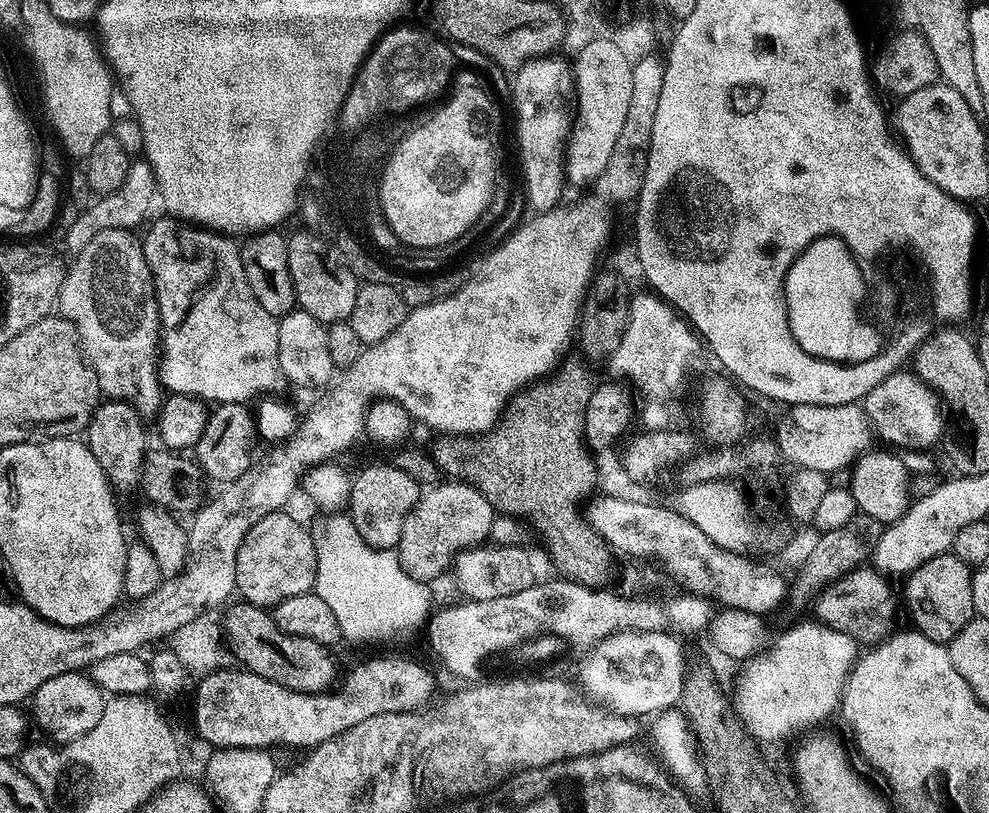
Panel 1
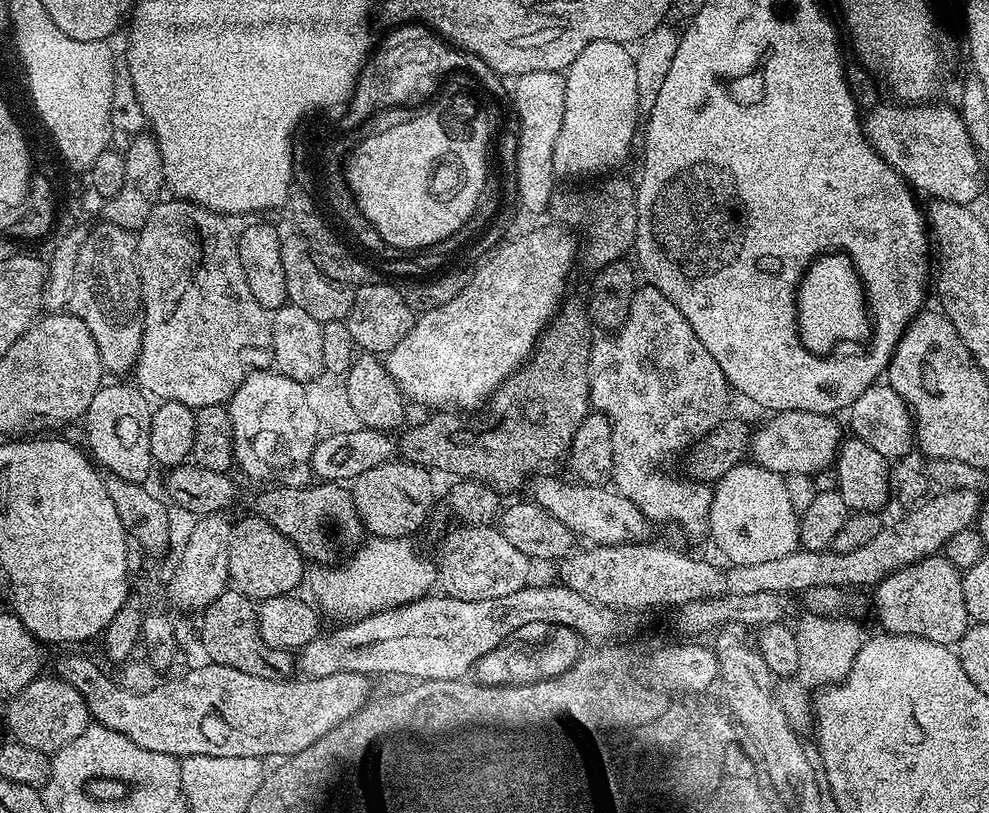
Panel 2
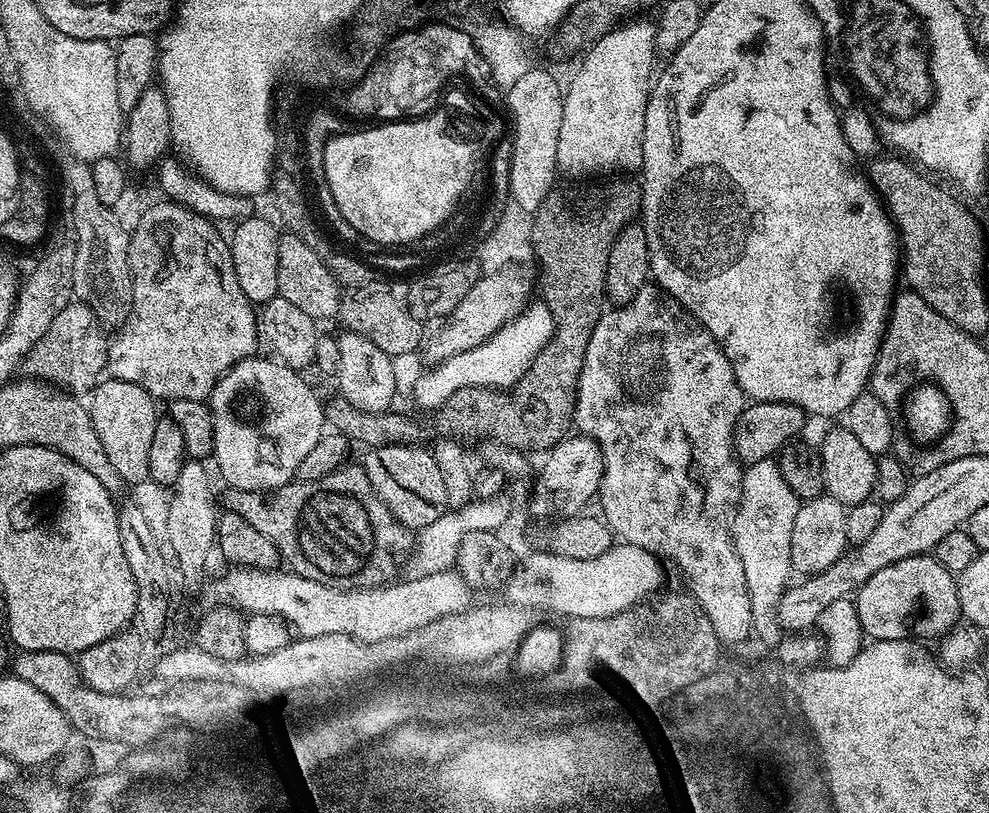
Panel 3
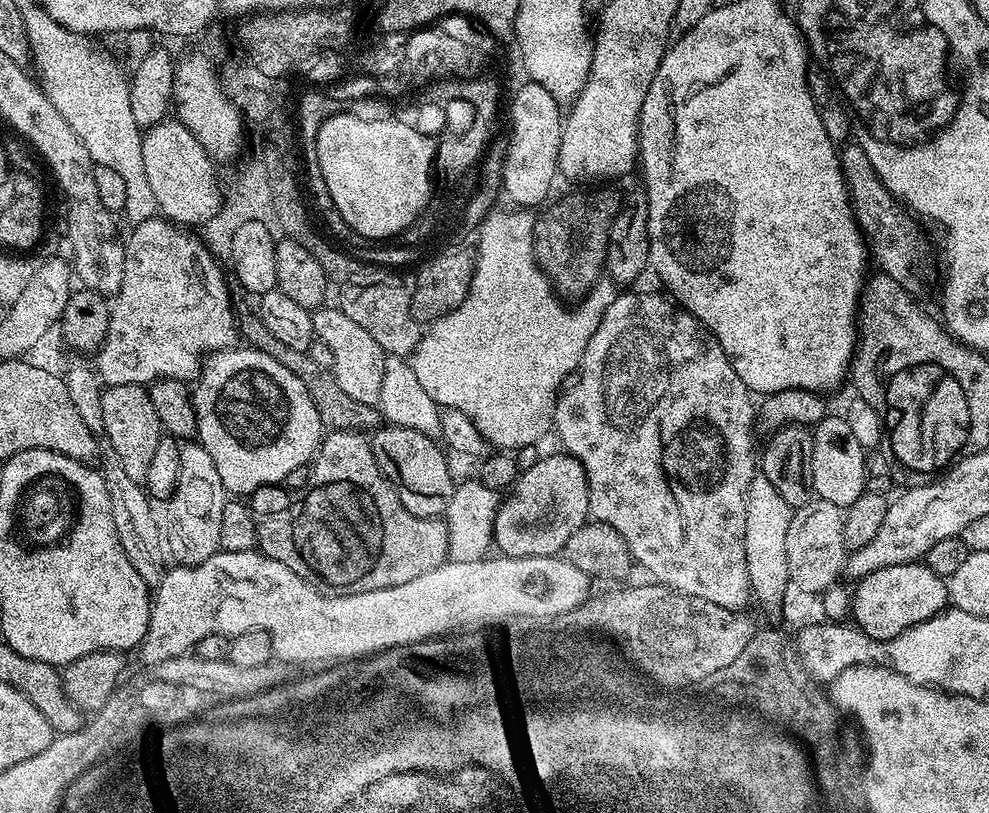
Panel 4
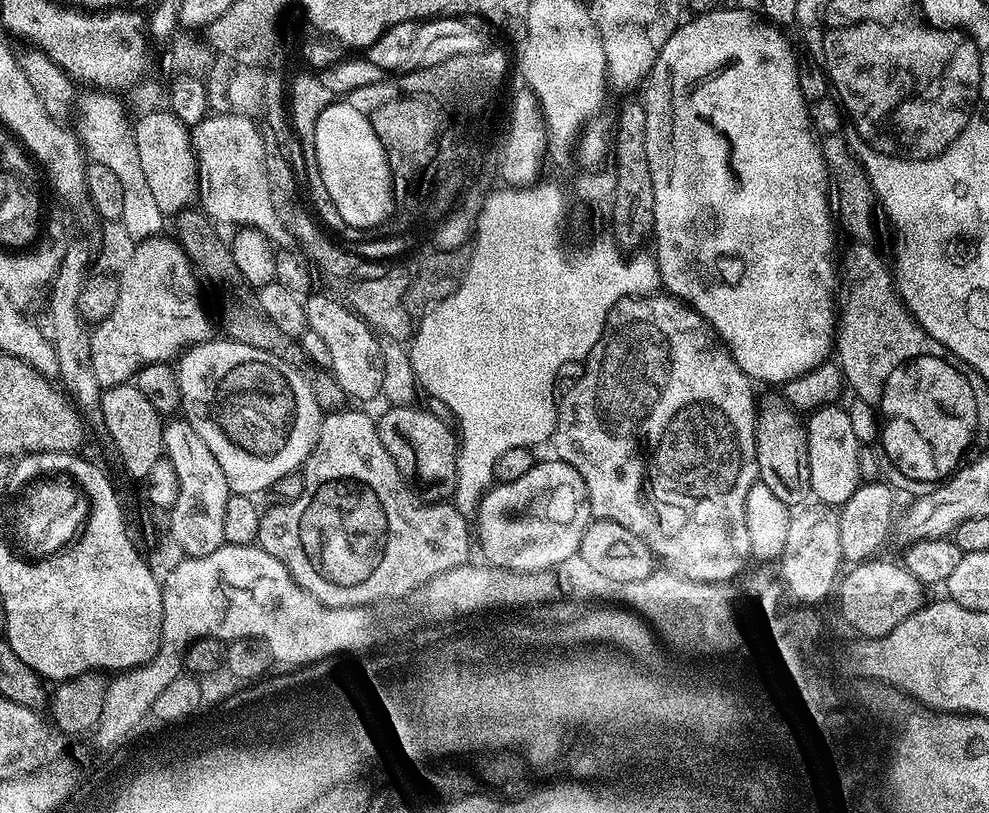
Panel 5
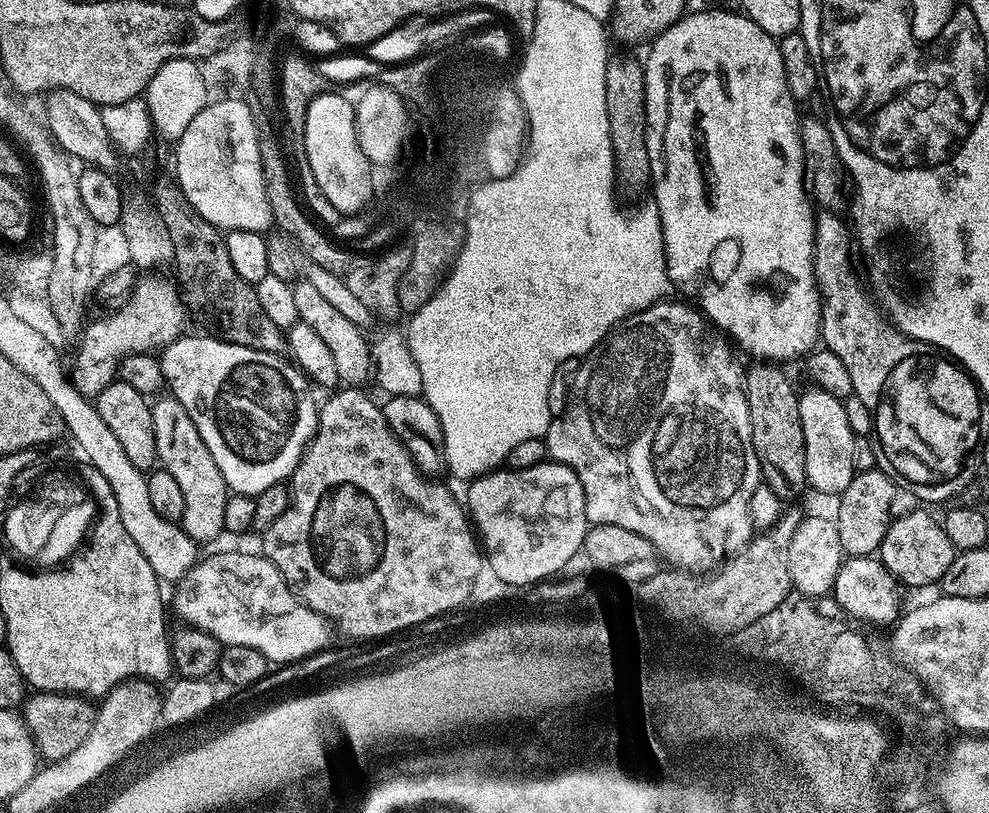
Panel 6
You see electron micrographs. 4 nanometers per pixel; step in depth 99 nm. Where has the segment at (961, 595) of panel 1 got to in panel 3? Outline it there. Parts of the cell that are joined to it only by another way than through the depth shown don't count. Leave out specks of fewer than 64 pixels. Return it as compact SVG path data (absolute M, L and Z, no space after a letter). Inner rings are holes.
M932 554L902 558L890 566L882 566L882 570L878 570L878 574L871 576L859 592L855 593L854 603L863 635L872 640L913 642L912 640L928 640L931 636L940 638L955 629L961 619L956 576L946 570L946 566L942 566L942 562L938 562Z

